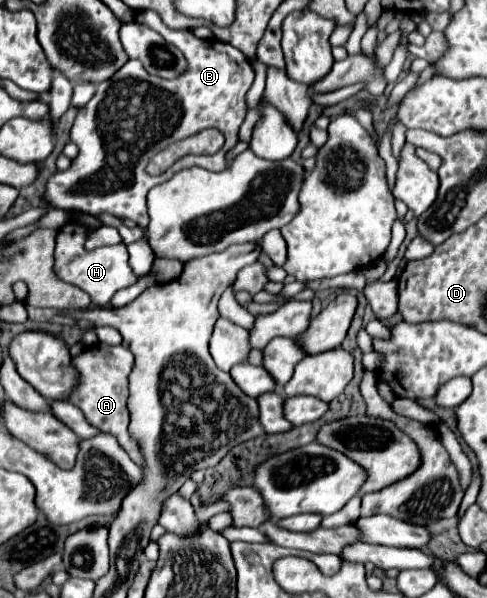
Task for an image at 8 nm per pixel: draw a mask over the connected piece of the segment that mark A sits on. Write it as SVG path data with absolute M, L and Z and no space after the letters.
M97 343L93 347L87 347L83 353L73 357L73 367L79 373L79 383L73 389L73 395L69 395L69 401L79 407L85 415L85 421L99 431L111 433L119 439L119 444L131 455L133 461L139 465L145 465L145 459L141 455L139 443L129 435L129 409L127 409L127 397L129 397L129 373L133 369L133 353L125 345L107 345Z

